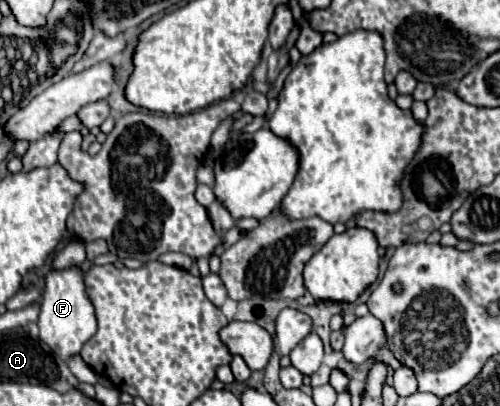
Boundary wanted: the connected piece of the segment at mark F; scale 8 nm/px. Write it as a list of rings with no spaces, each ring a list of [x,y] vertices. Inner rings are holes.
[[[68,266],[64,270],[52,270],[46,276],[46,290],[40,302],[40,338],[66,360],[82,350],[82,344],[96,332],[96,312],[94,304],[84,286],[84,274],[80,266]]]

